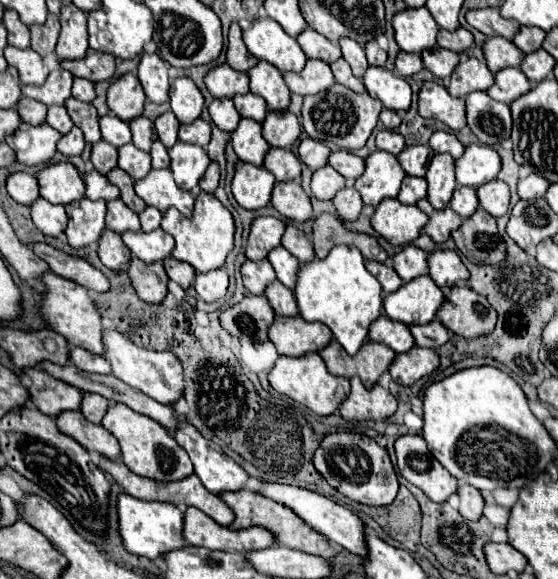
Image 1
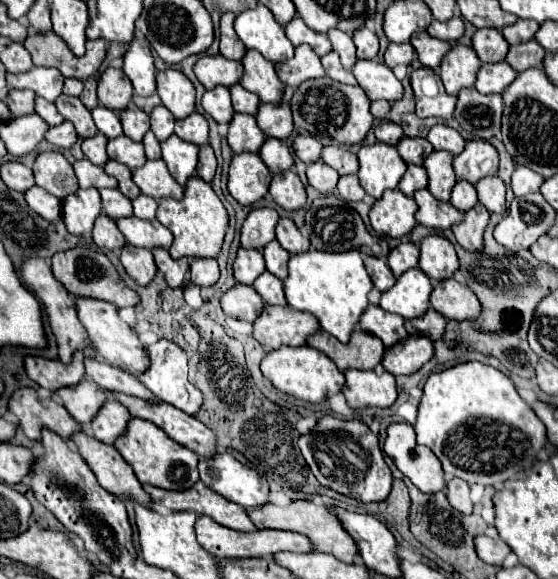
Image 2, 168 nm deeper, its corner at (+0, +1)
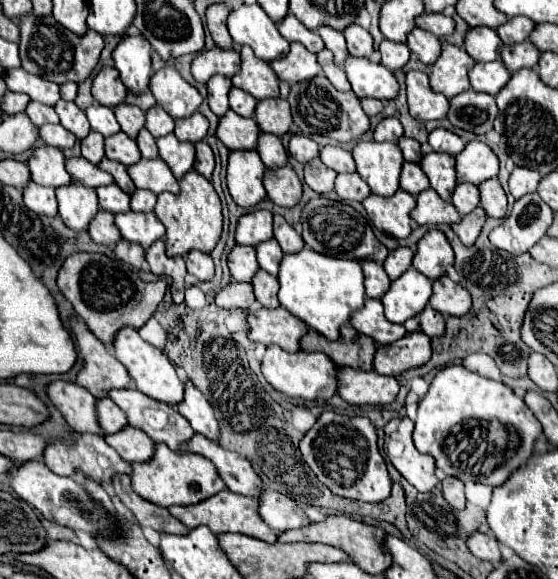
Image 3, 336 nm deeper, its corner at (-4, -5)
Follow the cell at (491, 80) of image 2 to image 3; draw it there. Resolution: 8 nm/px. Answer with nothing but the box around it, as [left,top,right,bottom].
[469,61,511,95]

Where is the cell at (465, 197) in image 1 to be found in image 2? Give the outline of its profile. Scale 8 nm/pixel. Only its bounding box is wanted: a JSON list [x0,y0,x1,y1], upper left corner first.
[449,181,477,211]

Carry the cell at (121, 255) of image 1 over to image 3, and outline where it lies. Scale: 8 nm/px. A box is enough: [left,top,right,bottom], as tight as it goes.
[89,209,121,245]

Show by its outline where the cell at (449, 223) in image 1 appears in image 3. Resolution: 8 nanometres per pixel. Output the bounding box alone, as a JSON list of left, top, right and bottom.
[411,189,461,225]

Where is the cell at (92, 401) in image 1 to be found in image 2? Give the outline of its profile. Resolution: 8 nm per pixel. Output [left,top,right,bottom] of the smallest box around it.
[91,401,129,445]

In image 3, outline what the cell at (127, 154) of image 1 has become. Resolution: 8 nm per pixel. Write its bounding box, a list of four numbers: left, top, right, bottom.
[105,131,141,167]

